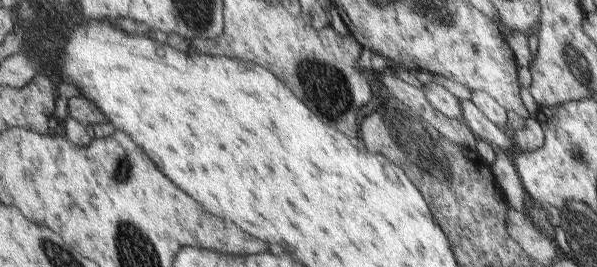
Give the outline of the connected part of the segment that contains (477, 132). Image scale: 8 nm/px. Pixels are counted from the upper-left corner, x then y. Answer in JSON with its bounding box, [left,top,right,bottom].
[459,100,514,153]

